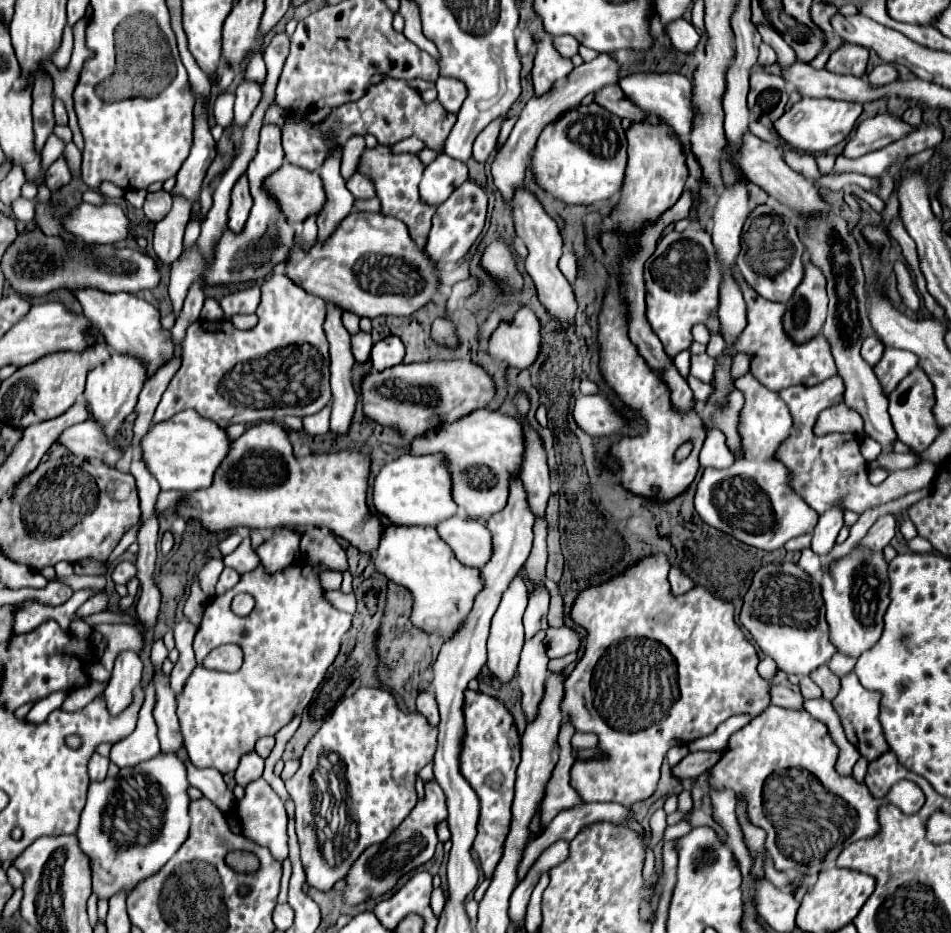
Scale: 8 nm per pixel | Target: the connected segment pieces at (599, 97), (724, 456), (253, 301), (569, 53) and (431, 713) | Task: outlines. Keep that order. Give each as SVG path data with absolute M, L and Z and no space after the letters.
M607 85L595 91L595 103L601 105L603 109L615 113L617 117L627 117L629 121L641 121L643 113L623 95L619 85Z
M713 427L707 433L707 439L699 453L699 461L701 467L713 467L713 469L727 469L733 465L733 455L729 455L725 445L725 435L717 427Z
M259 285L237 291L233 295L223 297L221 301L221 309L223 309L223 317L229 319L233 315L249 315L255 313L257 305L259 305Z
M561 35L561 37L553 37L555 41L555 47L557 51L563 55L563 57L573 57L579 49L579 41L573 37L573 35Z
M419 691L419 697L417 697L417 711L419 711L421 715L425 715L431 725L437 725L437 723L439 723L439 709L437 709L435 695L433 695L433 693Z

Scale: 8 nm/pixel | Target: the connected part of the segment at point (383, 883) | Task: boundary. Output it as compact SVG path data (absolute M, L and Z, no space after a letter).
M433 781L425 785L425 799L415 805L411 815L395 829L395 833L381 845L371 845L363 851L363 855L355 861L347 875L347 889L345 899L347 903L361 903L367 897L377 897L387 893L405 873L413 871L415 867L429 861L435 853L437 845L437 833L435 827L439 821L447 819L447 797L443 795L443 789Z

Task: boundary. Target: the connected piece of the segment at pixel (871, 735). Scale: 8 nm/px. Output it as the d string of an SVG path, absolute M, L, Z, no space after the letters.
M849 673L845 677L841 677L841 691L839 695L831 701L835 711L839 713L841 717L841 723L843 723L843 729L847 733L847 739L859 749L859 753L863 757L867 757L869 761L877 759L881 753L885 753L889 747L887 747L887 741L885 741L885 735L883 735L883 727L879 723L879 701L881 701L881 695L879 693L873 693L869 689L865 689L857 675L855 673Z

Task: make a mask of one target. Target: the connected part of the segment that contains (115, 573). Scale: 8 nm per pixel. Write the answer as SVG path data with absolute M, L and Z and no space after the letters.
M121 561L119 565L115 565L115 569L111 571L111 579L115 583L127 583L133 575L135 575L135 565L131 561Z

